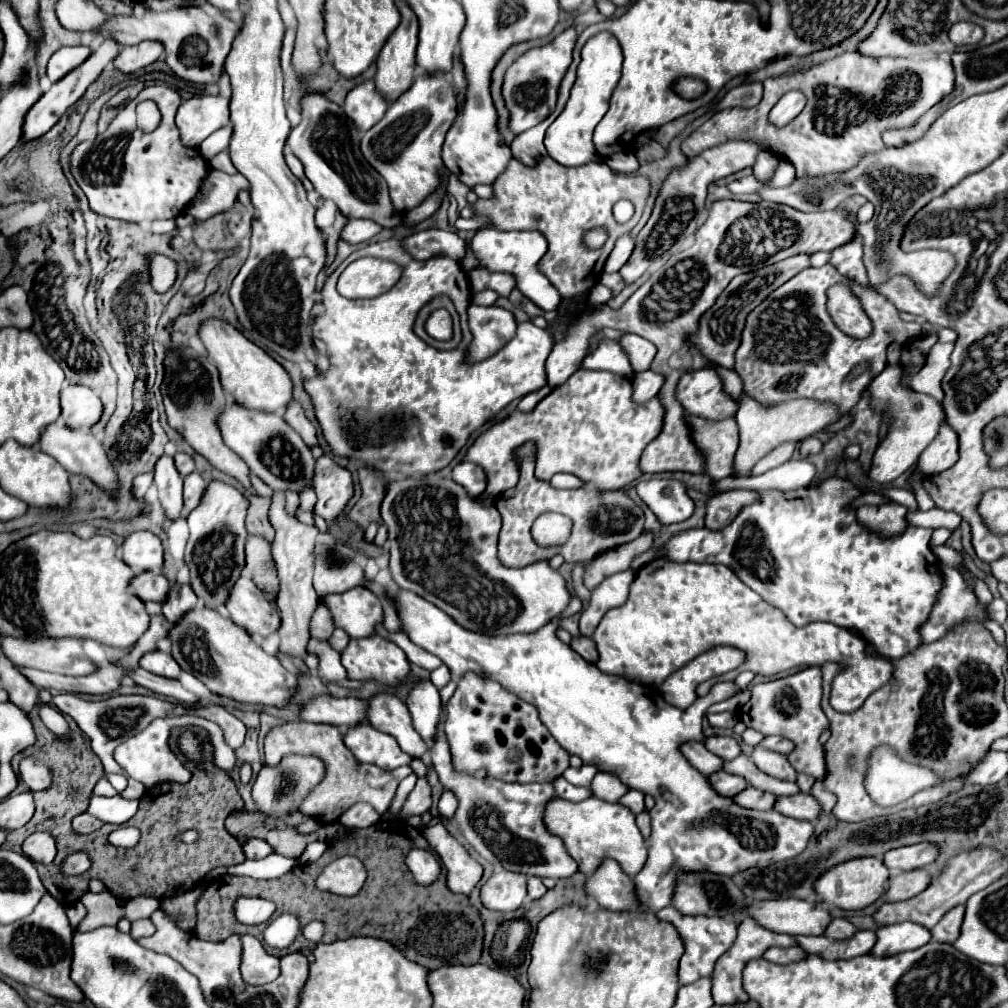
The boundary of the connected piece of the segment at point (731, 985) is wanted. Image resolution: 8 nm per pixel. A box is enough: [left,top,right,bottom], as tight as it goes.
[713,918,795,1004]

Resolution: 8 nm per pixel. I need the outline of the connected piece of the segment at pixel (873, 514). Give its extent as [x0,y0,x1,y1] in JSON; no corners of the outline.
[859,502,907,536]

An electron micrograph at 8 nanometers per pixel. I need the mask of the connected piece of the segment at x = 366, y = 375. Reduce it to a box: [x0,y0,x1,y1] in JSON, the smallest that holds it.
[305,240,577,478]

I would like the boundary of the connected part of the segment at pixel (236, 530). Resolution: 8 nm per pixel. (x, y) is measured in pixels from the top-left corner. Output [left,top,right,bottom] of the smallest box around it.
[185,482,249,618]

